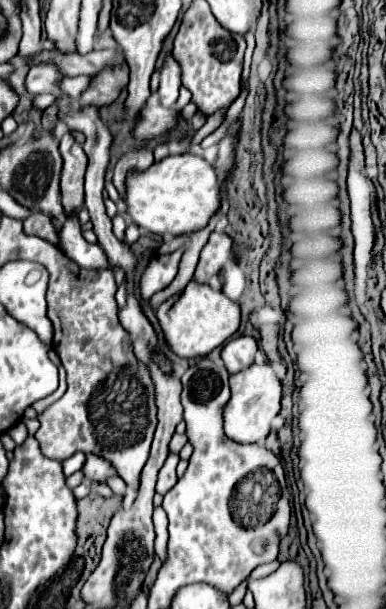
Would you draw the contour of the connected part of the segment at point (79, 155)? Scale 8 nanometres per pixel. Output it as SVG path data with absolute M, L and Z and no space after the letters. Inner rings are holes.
M66 131L60 139L60 153L64 159L62 167L62 205L66 215L74 209L80 209L84 203L84 171L86 171L86 153L82 145L72 137L70 131Z

